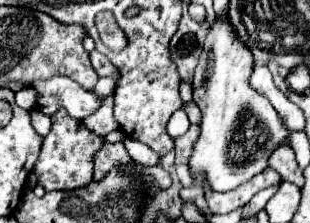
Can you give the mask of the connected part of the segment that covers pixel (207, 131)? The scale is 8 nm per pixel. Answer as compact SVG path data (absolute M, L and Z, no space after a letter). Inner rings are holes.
M217 17L215 23L207 31L203 53L193 73L193 101L201 109L203 117L199 123L201 127L199 139L195 141L193 153L189 157L189 171L193 179L205 179L207 185L219 193L233 191L239 185L247 183L257 173L263 173L267 169L269 155L277 147L289 145L289 133L279 121L273 105L269 103L265 95L255 91L249 83L253 67L255 67L253 55L249 47L235 33L235 27L229 23L229 17ZM249 115L253 115L257 123L261 125L261 131L267 135L267 143L257 153L253 153L245 163L241 163L241 169L233 169L231 163L227 165L229 147L233 143L233 133L239 121Z

